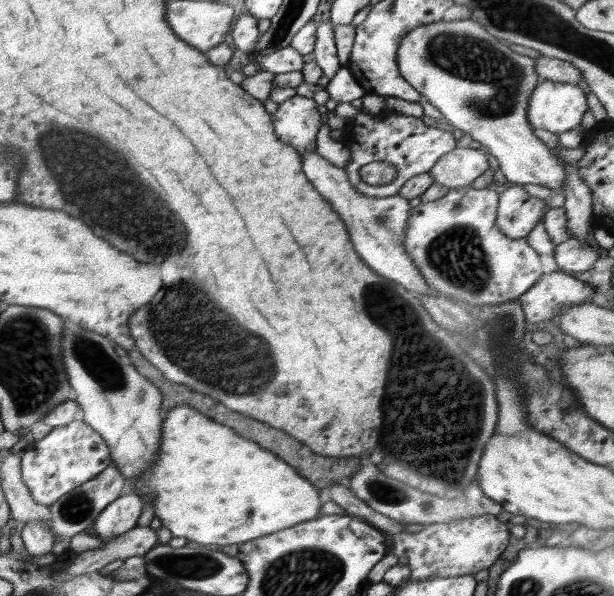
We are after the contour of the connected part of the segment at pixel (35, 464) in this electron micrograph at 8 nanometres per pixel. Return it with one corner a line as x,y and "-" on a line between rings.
78,418
65,426
52,428
40,441
31,443
21,455
20,468
21,479
35,503
50,506
112,465
111,453
104,440

